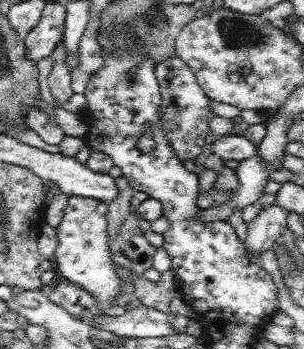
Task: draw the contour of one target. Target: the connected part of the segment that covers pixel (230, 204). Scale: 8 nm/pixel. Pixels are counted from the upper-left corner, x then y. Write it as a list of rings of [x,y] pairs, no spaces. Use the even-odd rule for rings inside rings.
[[[259,154],[241,160],[235,168],[239,180],[238,188],[232,196],[214,207],[200,209],[197,220],[200,222],[226,221],[237,208],[244,209],[248,204],[258,202],[263,195],[263,188],[268,182],[270,172],[267,172],[265,162]]]

